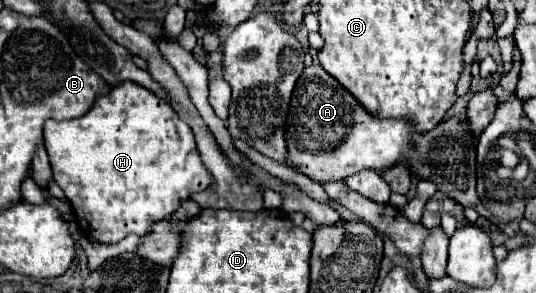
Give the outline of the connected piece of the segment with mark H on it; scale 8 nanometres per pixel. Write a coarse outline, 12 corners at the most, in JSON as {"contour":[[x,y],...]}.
{"contour":[[134,82],[44,124],[100,244],[150,234],[214,180],[190,126]]}

